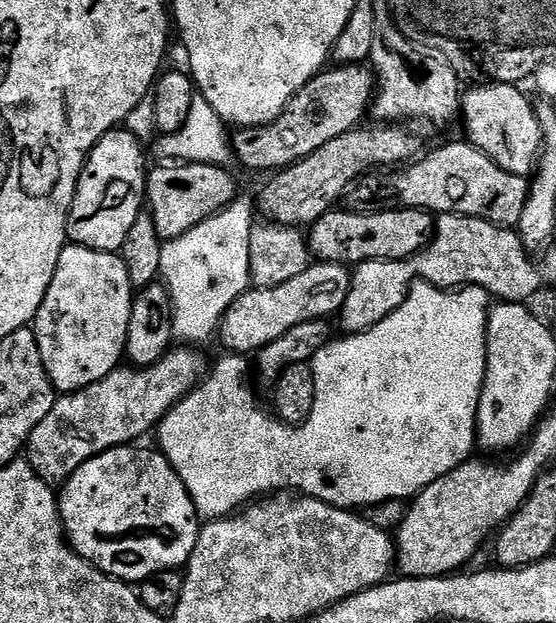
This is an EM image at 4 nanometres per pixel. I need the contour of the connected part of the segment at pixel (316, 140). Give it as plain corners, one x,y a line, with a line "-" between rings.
367,64
357,66
332,65
319,71
319,75
289,100
279,116
264,126
245,126
230,135
234,157
251,170
278,172
299,162
309,152
329,144
337,136
356,129
368,117
373,106
377,83

